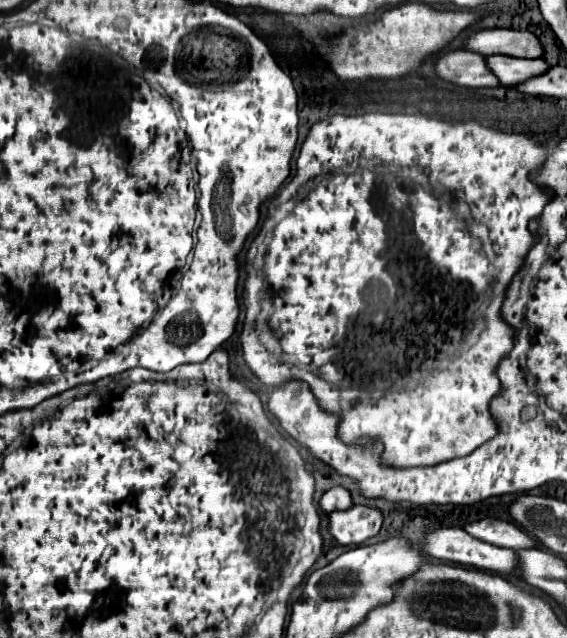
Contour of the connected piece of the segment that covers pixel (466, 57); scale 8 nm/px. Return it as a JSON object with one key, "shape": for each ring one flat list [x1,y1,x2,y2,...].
{"shape":[[454,50,438,58,440,78,466,88,498,88,500,80,488,68,486,56,470,50]]}

